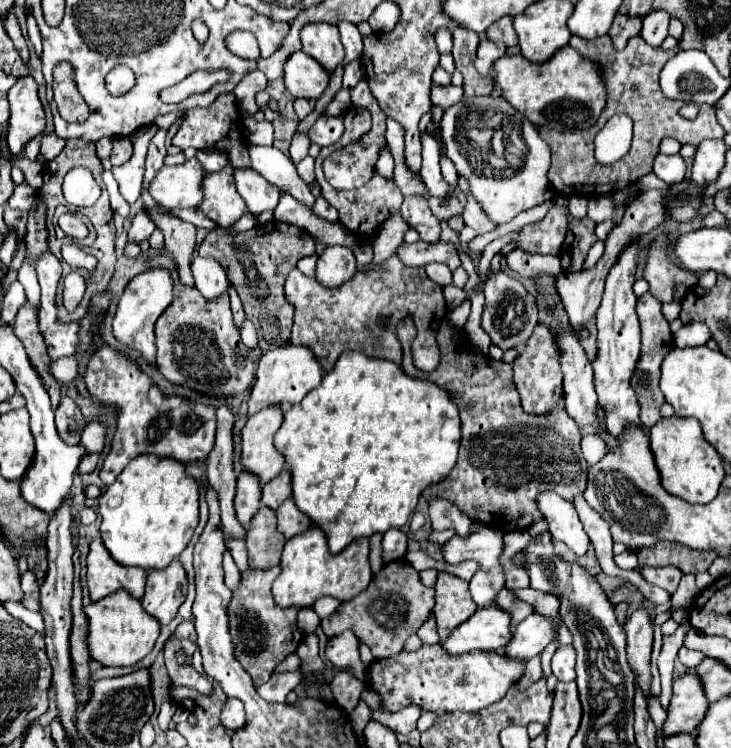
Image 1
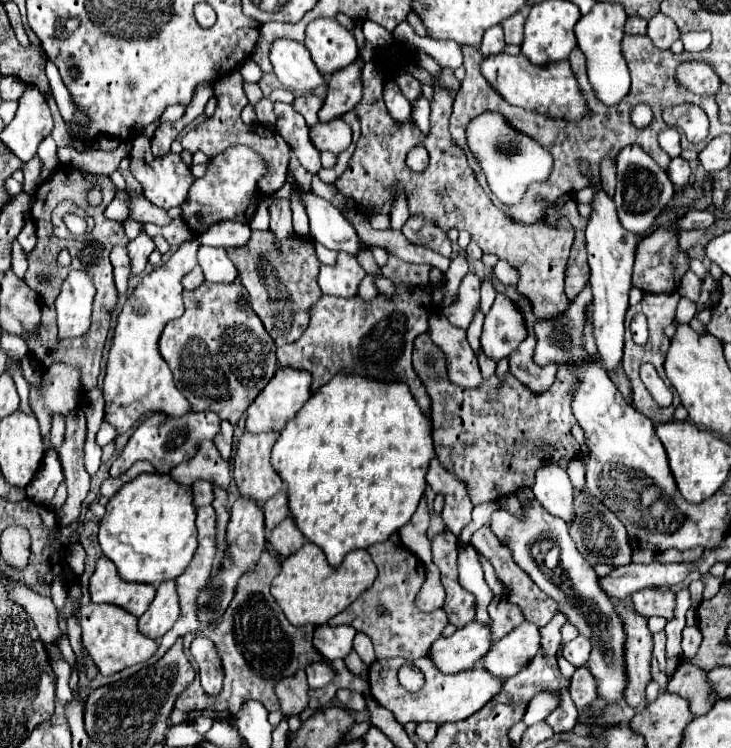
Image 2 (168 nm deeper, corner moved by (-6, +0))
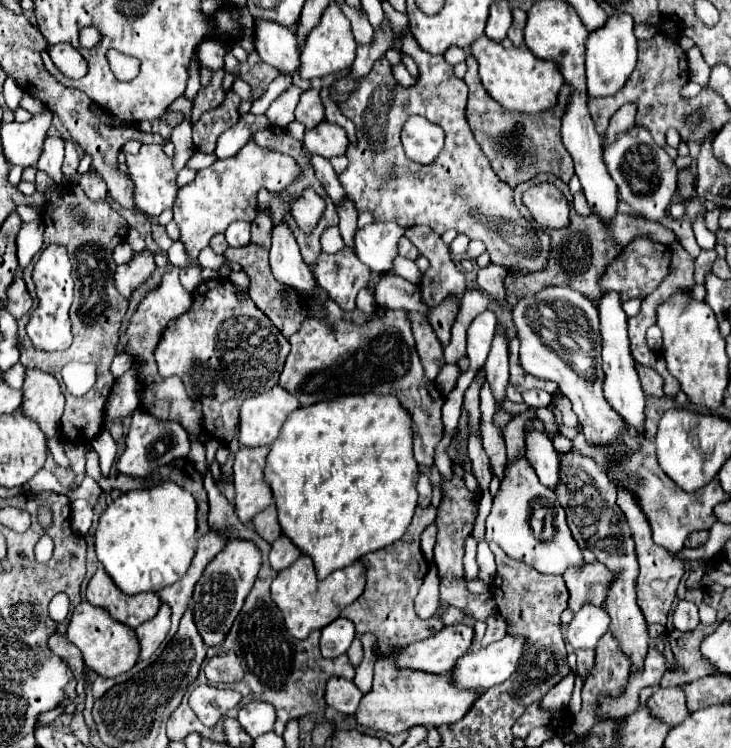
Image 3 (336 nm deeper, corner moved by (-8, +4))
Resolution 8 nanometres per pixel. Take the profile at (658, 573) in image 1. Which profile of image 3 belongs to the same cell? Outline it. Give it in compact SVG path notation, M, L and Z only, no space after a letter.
M599 561L583 563L581 567L569 567L563 573L563 579L567 581L567 589L571 593L569 609L577 613L585 601L603 607L609 581L613 581L613 577L615 573L605 569L605 565L601 565Z

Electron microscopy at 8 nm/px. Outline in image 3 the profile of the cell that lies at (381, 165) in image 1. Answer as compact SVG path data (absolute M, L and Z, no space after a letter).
M373 223L373 225L367 225L355 233L355 253L371 269L373 277L385 275L393 269L393 261L399 255L397 243L403 237L403 233L405 233L405 229L395 223Z

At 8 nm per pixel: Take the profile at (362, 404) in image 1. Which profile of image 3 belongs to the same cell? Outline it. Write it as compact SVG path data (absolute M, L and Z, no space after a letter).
M374 393L344 395L295 409L273 441L265 465L265 481L273 491L281 531L311 557L319 579L403 537L417 507L417 479L419 465L413 457L407 413L403 415L395 397L375 397Z

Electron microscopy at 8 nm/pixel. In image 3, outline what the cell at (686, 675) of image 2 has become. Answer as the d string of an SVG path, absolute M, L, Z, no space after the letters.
M657 687L647 701L647 709L651 717L663 721L669 727L681 725L683 719L689 715L685 707L685 693L681 687L675 687L675 689Z

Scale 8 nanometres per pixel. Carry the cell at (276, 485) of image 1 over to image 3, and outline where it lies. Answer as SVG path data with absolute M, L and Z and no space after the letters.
M269 505L265 513L259 513L259 517L255 517L253 521L253 527L261 539L265 539L267 543L273 543L281 535L279 523L275 521L275 505Z

